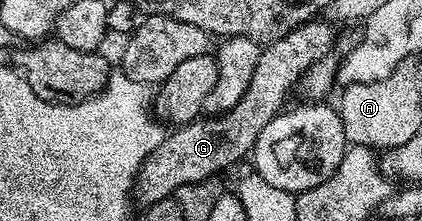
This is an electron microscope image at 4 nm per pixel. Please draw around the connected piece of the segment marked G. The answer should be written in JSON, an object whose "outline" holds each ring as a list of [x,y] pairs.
{"outline":[[[322,21],[301,23],[292,33],[280,37],[280,41],[265,44],[258,52],[256,73],[252,73],[252,81],[248,90],[232,109],[223,111],[221,115],[199,117],[190,123],[183,123],[167,134],[159,147],[142,162],[138,170],[138,178],[134,180],[132,195],[142,205],[149,205],[168,199],[182,185],[202,182],[221,176],[221,171],[229,169],[233,163],[249,156],[254,150],[260,133],[264,133],[264,125],[282,114],[287,106],[286,98],[290,95],[290,82],[297,80],[311,67],[320,56],[327,54],[330,42],[334,39],[334,31]]]}

